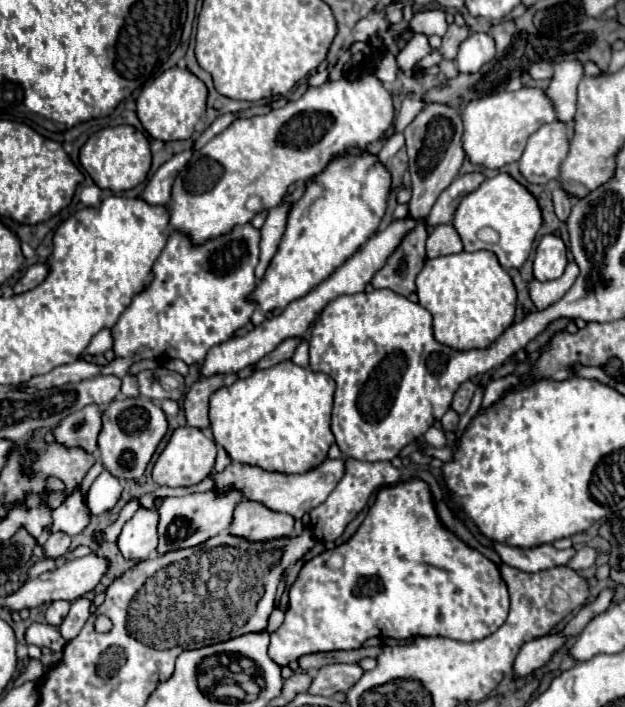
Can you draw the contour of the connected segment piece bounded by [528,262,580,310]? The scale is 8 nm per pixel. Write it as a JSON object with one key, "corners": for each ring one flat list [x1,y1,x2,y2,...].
{"corners":[[568,262,566,272,556,280,546,280,546,282,540,282,536,278,530,280,528,294,530,294,530,300,534,302,534,306,538,310,546,310,546,308,550,308,550,304,556,304,576,282,578,272,580,270,578,270,576,262]]}

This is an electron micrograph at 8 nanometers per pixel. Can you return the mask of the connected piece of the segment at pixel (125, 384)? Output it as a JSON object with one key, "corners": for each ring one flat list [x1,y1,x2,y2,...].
{"corners":[[126,374,122,378,122,396,138,396,138,386,132,374]]}

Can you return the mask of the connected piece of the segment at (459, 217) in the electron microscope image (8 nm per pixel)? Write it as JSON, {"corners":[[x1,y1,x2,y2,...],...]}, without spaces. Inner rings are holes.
{"corners":[[500,172,492,178,486,178,478,190,466,194,456,210,452,226,458,230,464,242,466,252,478,252,478,250,490,250,498,256,498,262,502,268,520,268,532,250,536,232,542,224,542,210,538,206,538,200,534,194,530,194,520,182,516,182,510,174],[482,228,492,229,492,244,478,240,478,230]]}

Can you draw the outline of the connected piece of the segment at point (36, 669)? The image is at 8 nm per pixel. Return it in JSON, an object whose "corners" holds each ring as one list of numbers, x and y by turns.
{"corners":[[30,659,27,667,22,674,13,682,13,687,20,686,27,681,36,681,44,674,43,666,40,660]]}

